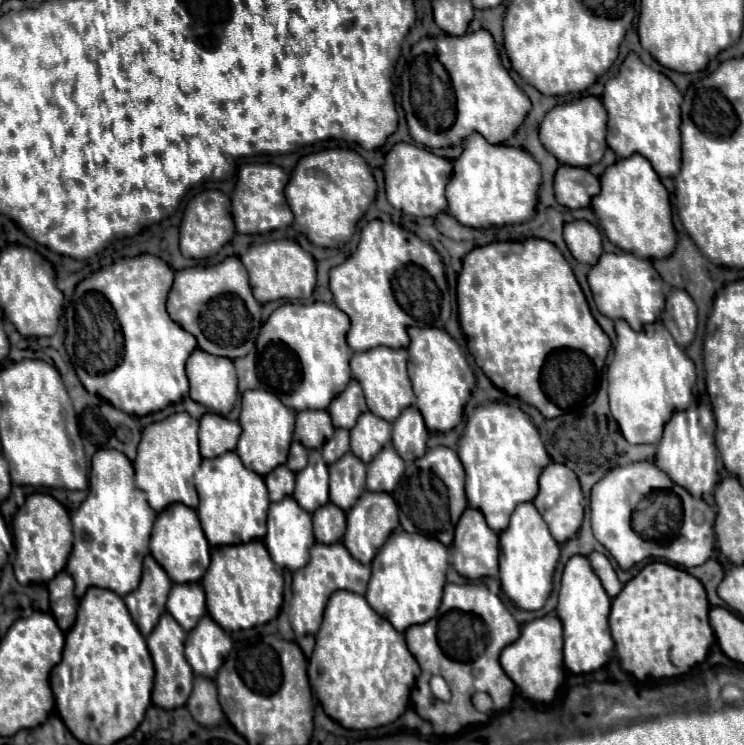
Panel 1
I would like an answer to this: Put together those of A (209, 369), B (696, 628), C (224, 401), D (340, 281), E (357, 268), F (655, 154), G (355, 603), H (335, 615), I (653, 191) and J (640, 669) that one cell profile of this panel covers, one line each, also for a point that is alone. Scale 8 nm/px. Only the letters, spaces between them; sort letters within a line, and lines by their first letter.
A C
B J
D E
F
G H
I

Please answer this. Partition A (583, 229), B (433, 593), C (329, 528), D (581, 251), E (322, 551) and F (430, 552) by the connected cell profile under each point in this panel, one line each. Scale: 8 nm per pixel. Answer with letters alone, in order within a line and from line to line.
A D
B F
C
E

